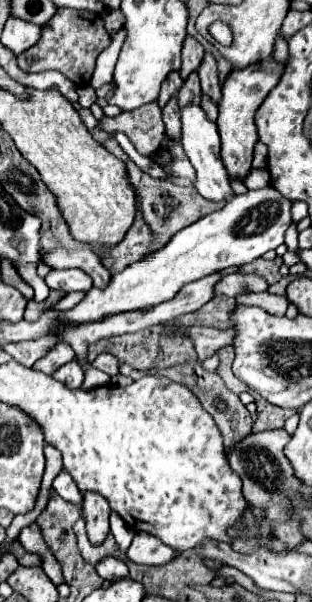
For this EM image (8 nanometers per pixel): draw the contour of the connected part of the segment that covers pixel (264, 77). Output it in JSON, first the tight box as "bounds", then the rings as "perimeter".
{"bounds":[218,59,284,179],"perimeter":[[[274,59],[262,61],[262,65],[248,65],[244,69],[234,69],[224,85],[222,85],[222,101],[218,103],[218,133],[222,139],[222,161],[232,179],[244,179],[250,173],[252,151],[258,141],[254,113],[266,99],[266,95],[278,85],[284,73],[284,65],[276,63]]]}

